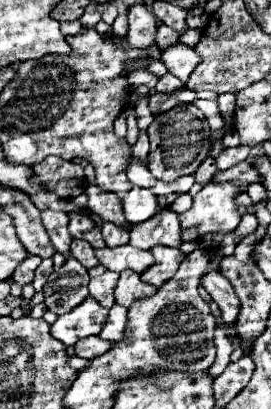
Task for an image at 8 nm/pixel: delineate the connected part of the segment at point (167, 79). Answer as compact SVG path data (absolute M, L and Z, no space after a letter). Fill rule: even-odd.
M166 74L166 76L162 76L160 78L160 82L156 84L156 92L160 92L160 94L172 94L172 92L176 92L176 90L182 90L184 88L184 82L180 82L176 76L172 76L172 74Z

